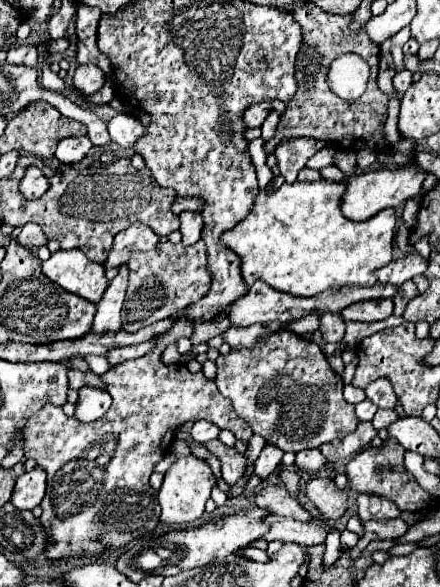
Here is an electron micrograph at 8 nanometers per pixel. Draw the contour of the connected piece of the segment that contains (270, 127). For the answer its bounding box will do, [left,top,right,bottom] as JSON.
[261,112,279,140]

